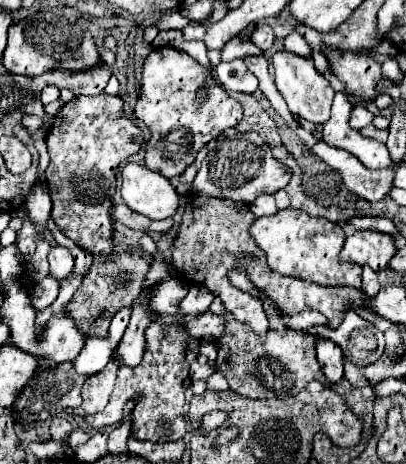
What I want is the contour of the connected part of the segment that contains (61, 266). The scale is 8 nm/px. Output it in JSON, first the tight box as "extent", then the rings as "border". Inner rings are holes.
{"extent":[49,245,73,281],"border":[[[55,245],[49,251],[49,265],[51,265],[51,277],[61,281],[73,271],[73,255],[65,247]]]}

